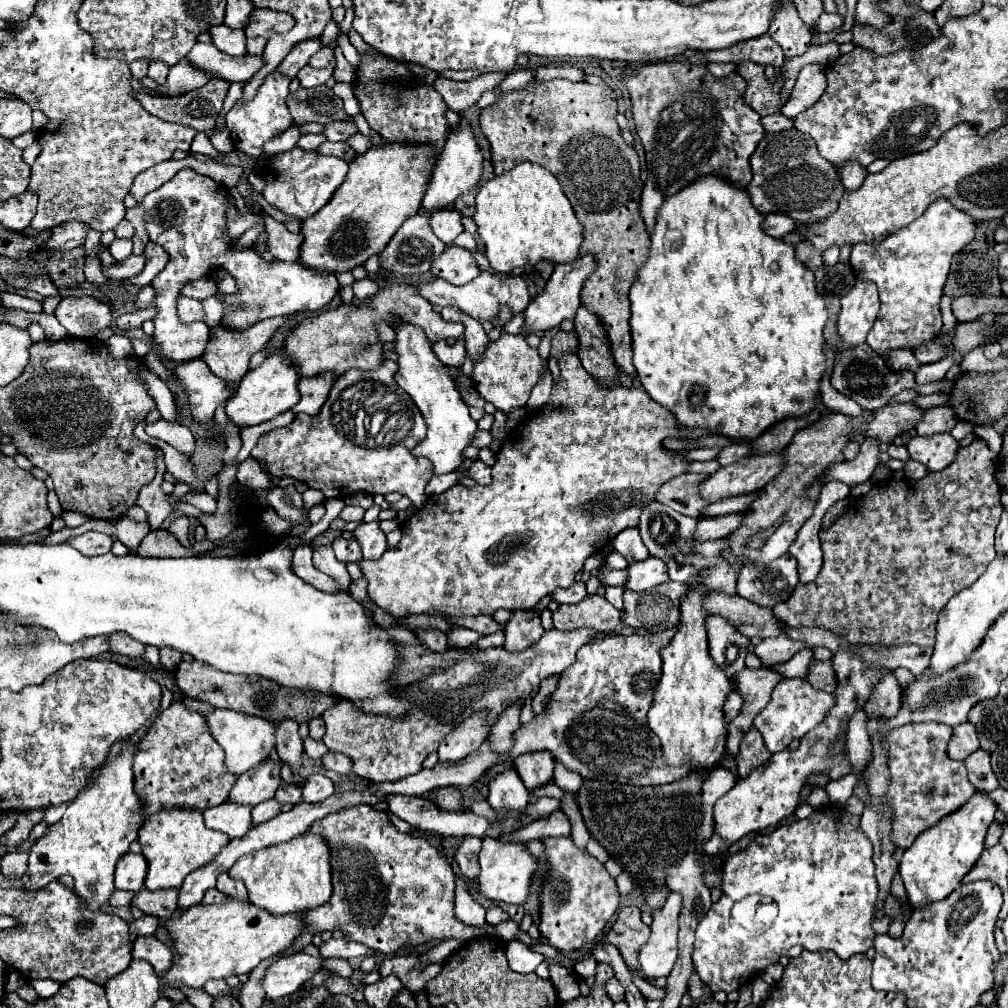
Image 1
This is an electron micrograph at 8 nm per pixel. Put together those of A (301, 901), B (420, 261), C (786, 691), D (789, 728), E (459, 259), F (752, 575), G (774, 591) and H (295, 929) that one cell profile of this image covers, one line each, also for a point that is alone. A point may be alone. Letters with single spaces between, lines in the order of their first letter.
A
B
C D
E
F G
H

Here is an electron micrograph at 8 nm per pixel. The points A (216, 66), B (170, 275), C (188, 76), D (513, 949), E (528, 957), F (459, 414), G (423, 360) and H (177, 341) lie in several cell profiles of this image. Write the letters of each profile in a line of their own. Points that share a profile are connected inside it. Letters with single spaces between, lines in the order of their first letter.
A
B H
C
D E
F G

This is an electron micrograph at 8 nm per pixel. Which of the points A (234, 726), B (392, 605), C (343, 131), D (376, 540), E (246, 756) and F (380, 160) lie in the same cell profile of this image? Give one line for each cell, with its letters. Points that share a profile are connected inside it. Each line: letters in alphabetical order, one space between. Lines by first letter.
A E
B
C
D
F

